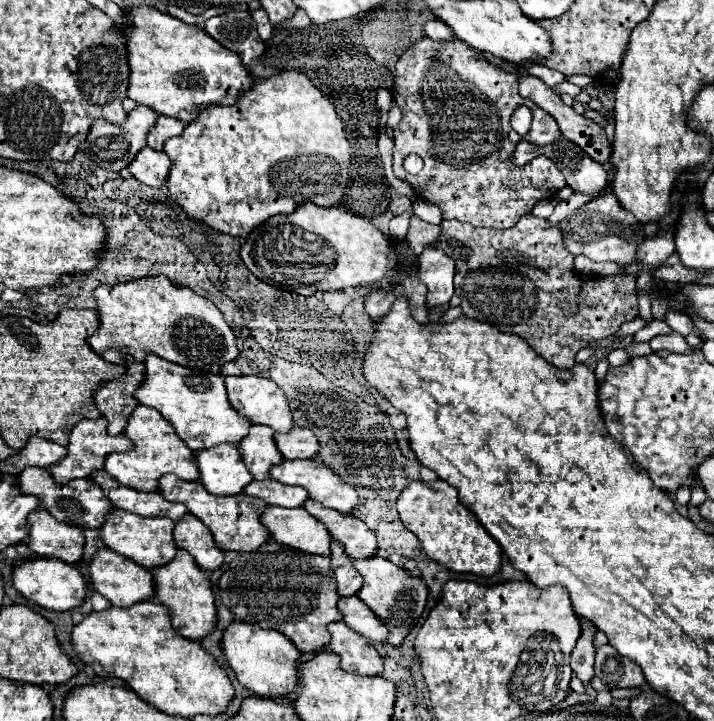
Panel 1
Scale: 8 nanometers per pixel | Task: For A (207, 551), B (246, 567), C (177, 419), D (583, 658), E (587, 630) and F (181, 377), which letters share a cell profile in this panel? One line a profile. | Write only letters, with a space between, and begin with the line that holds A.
A
B
C F
D E

